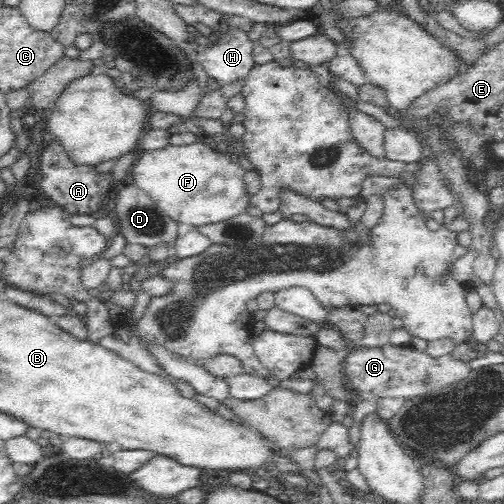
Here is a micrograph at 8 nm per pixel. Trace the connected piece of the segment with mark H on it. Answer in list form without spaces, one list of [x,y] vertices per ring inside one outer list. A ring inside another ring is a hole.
[[[228,26],[223,28],[217,42],[199,48],[199,52],[194,53],[194,59],[203,68],[210,79],[217,80],[221,86],[242,80],[250,74],[250,70],[255,66],[253,62],[254,42],[248,37],[244,30]]]

